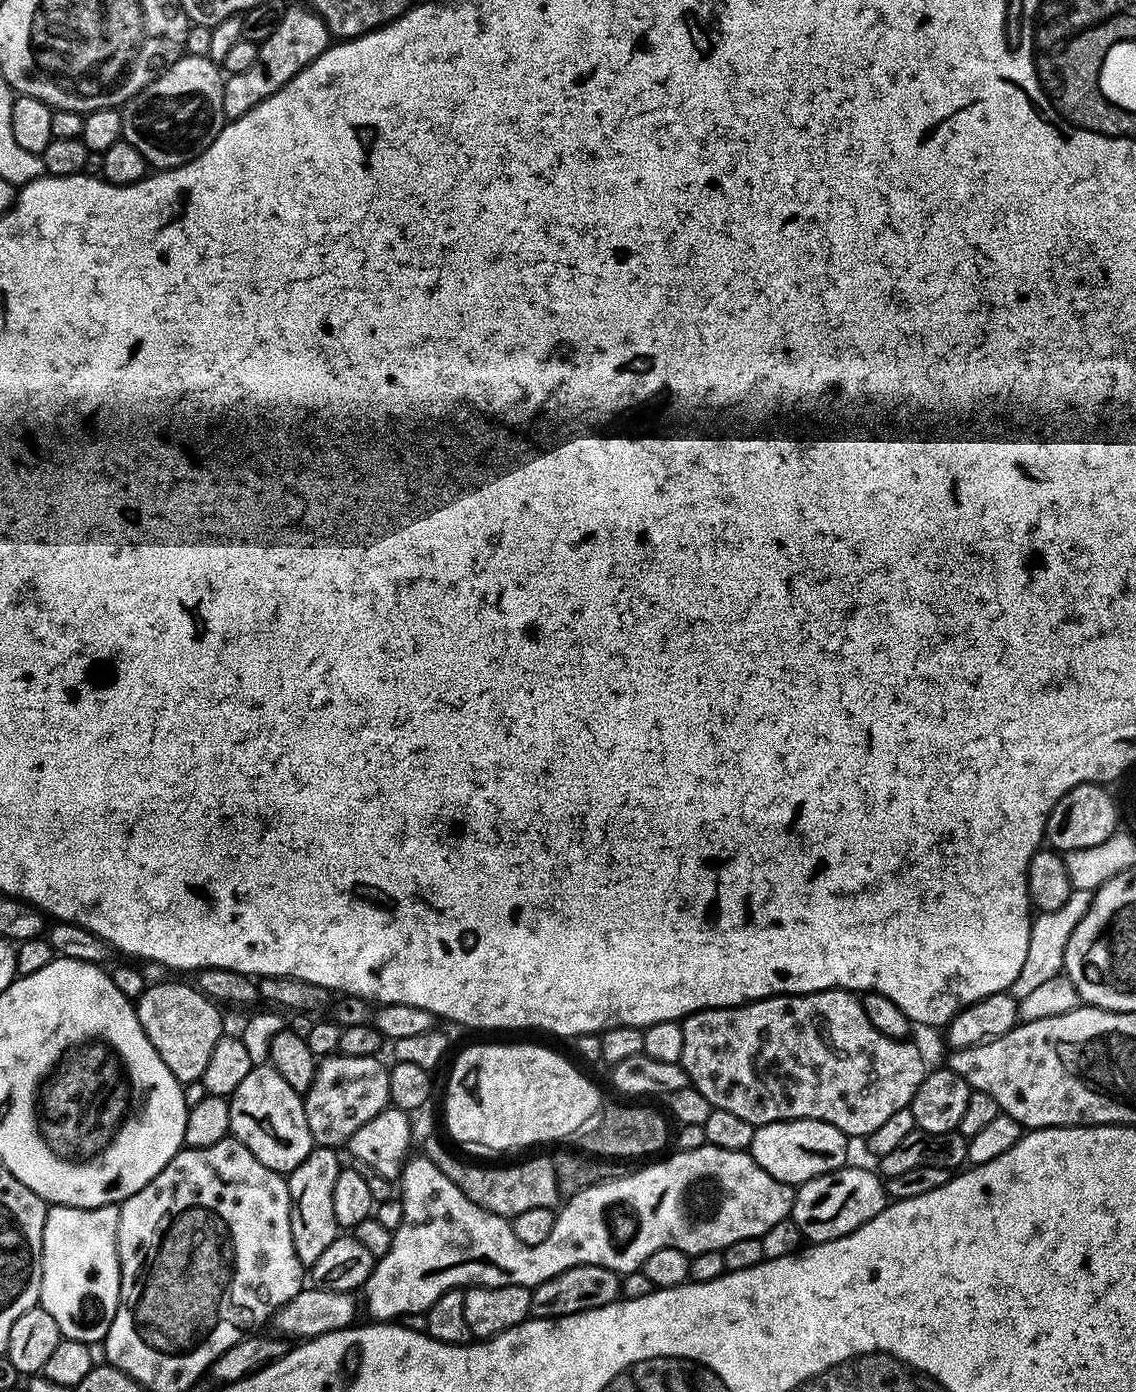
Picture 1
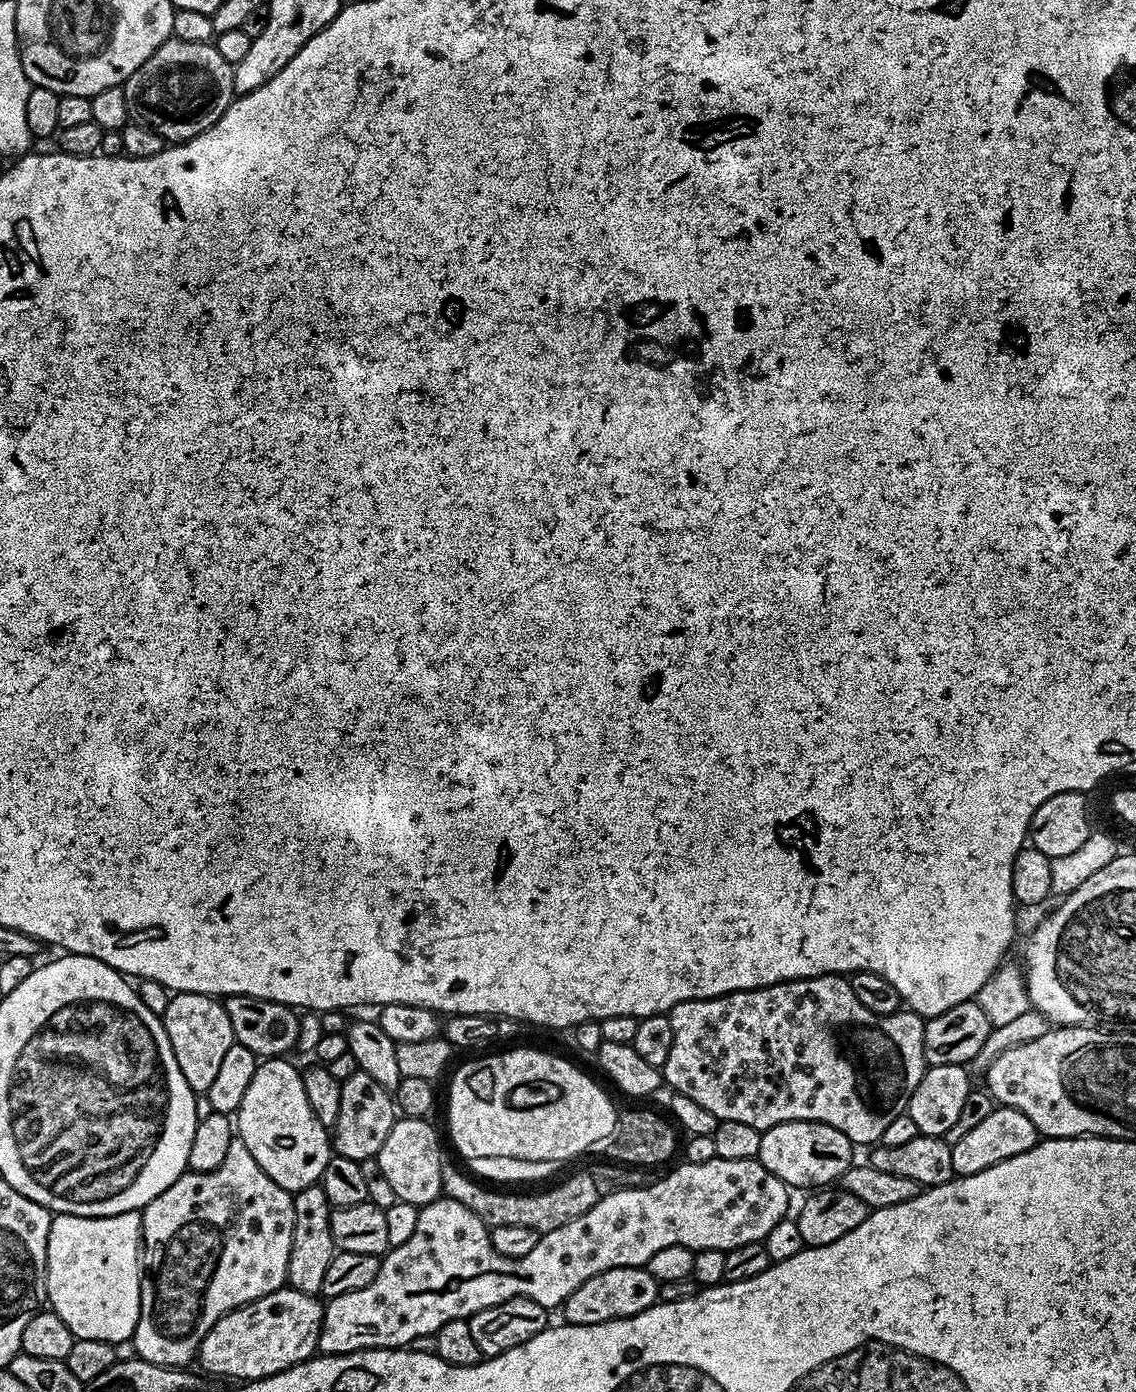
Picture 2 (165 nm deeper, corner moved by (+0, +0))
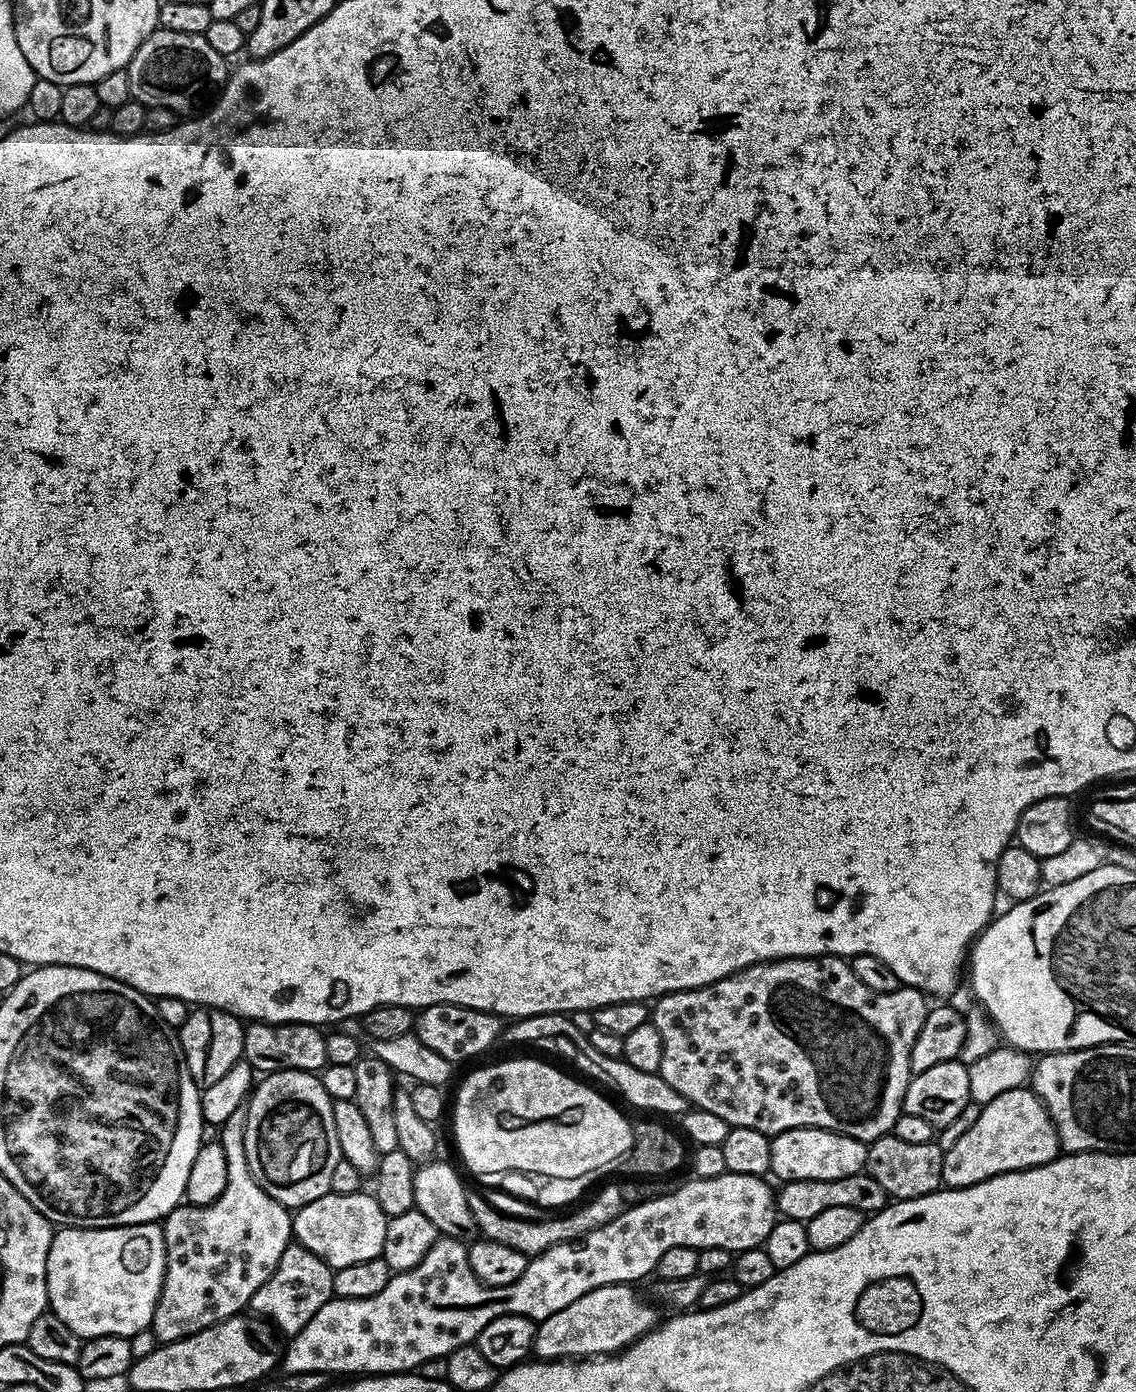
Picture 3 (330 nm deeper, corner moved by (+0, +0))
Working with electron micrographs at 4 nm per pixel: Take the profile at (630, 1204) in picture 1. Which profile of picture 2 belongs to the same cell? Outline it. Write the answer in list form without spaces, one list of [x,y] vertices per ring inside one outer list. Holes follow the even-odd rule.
[[[717,1158],[710,1162],[702,1162],[701,1164],[680,1162],[680,1165],[669,1176],[661,1175],[656,1183],[649,1186],[649,1188],[623,1188],[617,1192],[611,1192],[609,1196],[601,1196],[594,1206],[590,1206],[590,1210],[586,1214],[566,1222],[566,1226],[558,1226],[558,1230],[550,1230],[543,1233],[538,1246],[534,1246],[534,1250],[530,1250],[530,1254],[526,1254],[522,1258],[500,1256],[498,1250],[494,1250],[492,1245],[489,1225],[480,1220],[478,1214],[474,1214],[469,1208],[462,1206],[462,1202],[454,1202],[447,1198],[435,1200],[420,1208],[418,1223],[415,1224],[414,1234],[410,1234],[408,1241],[402,1242],[402,1246],[392,1248],[384,1253],[380,1262],[380,1269],[378,1270],[378,1278],[374,1278],[374,1282],[370,1282],[370,1286],[362,1286],[362,1290],[354,1290],[350,1294],[333,1296],[325,1303],[324,1329],[320,1331],[319,1351],[325,1356],[337,1356],[338,1354],[350,1354],[358,1350],[366,1350],[367,1348],[408,1348],[415,1345],[412,1343],[415,1340],[422,1339],[423,1336],[428,1336],[428,1338],[435,1337],[436,1331],[442,1326],[446,1326],[446,1322],[467,1320],[468,1317],[478,1314],[478,1310],[486,1310],[490,1306],[498,1306],[515,1296],[530,1298],[534,1302],[538,1302],[538,1306],[549,1310],[559,1309],[563,1305],[564,1300],[570,1298],[570,1294],[574,1294],[574,1290],[578,1290],[578,1286],[582,1286],[582,1282],[586,1282],[586,1278],[594,1278],[594,1274],[598,1274],[602,1270],[645,1267],[650,1257],[658,1254],[658,1250],[662,1250],[662,1246],[686,1246],[693,1250],[701,1248],[722,1248],[727,1250],[734,1246],[742,1246],[746,1242],[763,1240],[764,1236],[770,1234],[770,1229],[779,1220],[785,1219],[789,1215],[788,1192],[790,1193],[789,1185],[782,1183],[774,1174],[770,1174],[770,1170],[766,1170],[766,1166],[762,1166],[759,1159],[722,1160]]]

